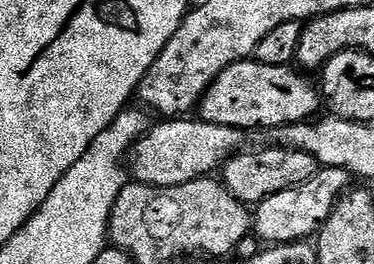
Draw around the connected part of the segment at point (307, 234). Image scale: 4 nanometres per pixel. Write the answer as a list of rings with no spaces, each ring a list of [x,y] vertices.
[[[328,166],[320,168],[305,184],[294,186],[285,192],[277,192],[258,203],[253,210],[254,233],[256,235],[259,233],[267,244],[314,239],[322,230],[324,222],[329,220],[336,204],[347,193],[352,182],[353,176],[347,170]]]

